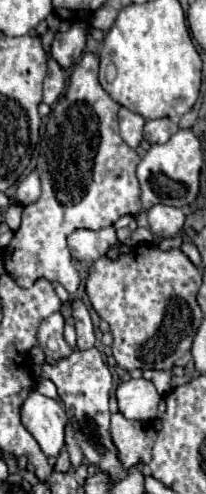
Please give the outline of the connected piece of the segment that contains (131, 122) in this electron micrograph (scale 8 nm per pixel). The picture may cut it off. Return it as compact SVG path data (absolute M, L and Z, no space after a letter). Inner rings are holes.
M120 107L120 135L122 139L136 149L142 141L142 127L144 127L144 119L138 113L128 111L126 107Z

